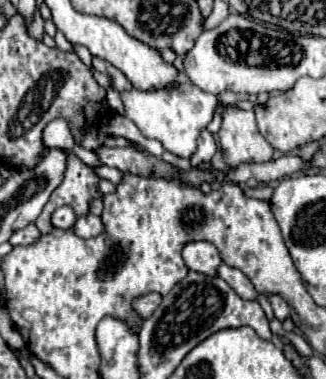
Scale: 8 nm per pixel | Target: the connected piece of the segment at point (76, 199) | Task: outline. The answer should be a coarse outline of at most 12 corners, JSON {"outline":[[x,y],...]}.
{"outline":[[67,154],[63,181],[35,221],[41,233],[51,233],[51,213],[71,205],[87,215],[101,177],[93,167]]}

